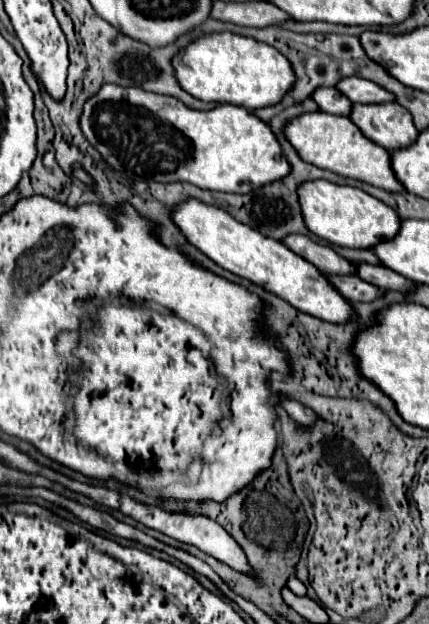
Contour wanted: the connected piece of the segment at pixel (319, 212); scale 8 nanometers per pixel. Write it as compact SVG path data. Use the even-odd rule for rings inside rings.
M324 179L306 181L298 187L298 201L300 201L300 209L304 213L304 223L308 225L308 229L314 235L334 245L354 247L354 249L372 249L376 243L392 239L400 227L400 217L392 207L384 205L376 197L356 187L336 185ZM354 243L366 243L366 245L354 245Z

